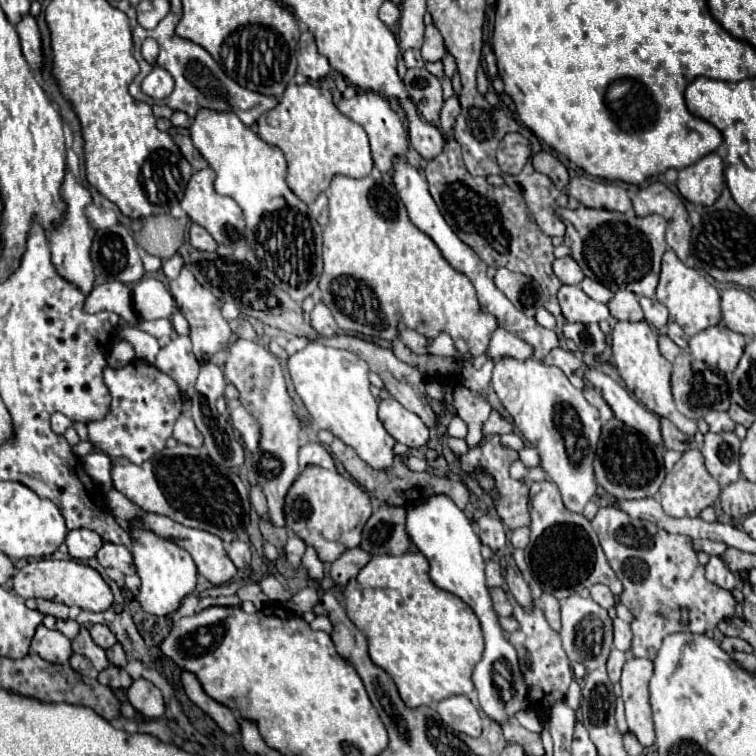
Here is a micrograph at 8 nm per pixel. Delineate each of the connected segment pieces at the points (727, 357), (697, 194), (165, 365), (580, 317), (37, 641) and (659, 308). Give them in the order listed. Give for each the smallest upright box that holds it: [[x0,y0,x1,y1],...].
[[687,310,745,374],[677,152,723,206],[155,336,199,396],[559,286,609,322],[31,624,73,664],[639,296,667,328]]

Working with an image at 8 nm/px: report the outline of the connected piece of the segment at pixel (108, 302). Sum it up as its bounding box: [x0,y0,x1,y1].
[85,282,137,322]

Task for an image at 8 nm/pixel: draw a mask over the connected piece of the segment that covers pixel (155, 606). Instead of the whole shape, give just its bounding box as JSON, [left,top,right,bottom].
[133,522,197,616]

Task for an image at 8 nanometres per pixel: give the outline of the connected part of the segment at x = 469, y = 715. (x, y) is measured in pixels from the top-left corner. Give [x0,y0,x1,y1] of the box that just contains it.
[437,696,483,738]

